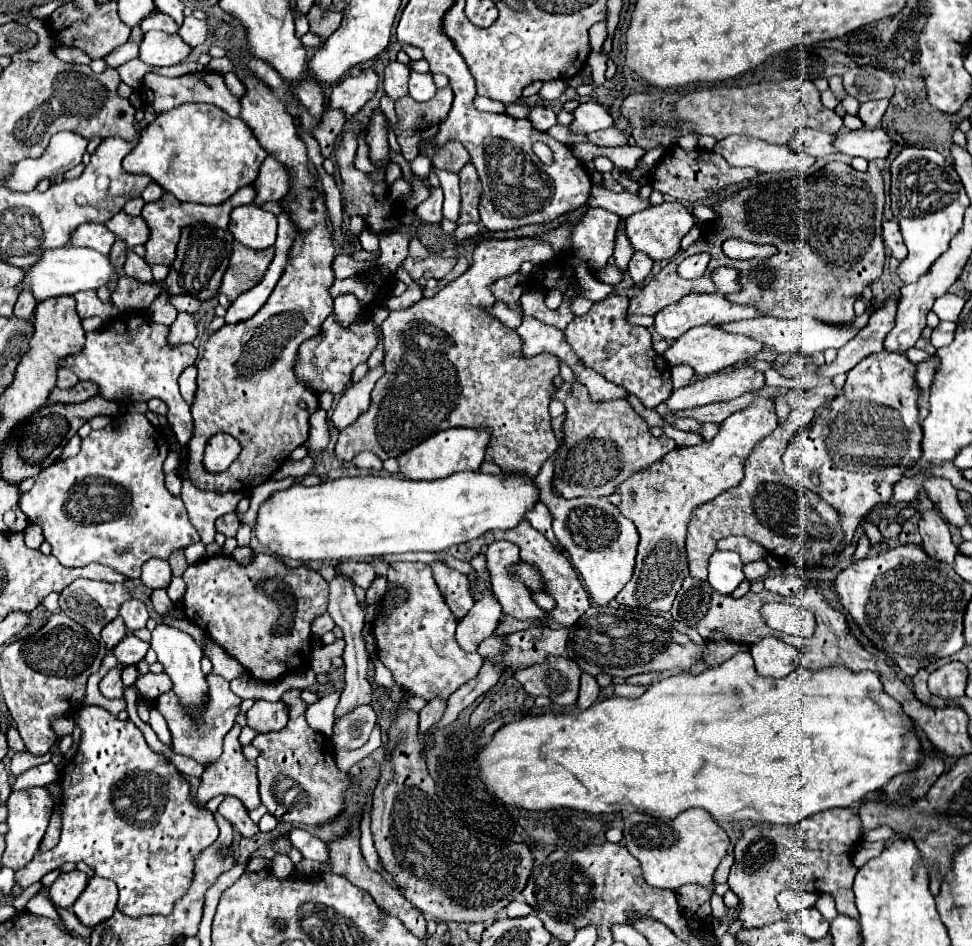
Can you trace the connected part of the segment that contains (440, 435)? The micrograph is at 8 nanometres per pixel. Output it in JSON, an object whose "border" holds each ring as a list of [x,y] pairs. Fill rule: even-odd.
{"border":[[[452,427],[446,431],[438,431],[436,435],[430,435],[430,439],[424,439],[422,443],[418,443],[416,447],[412,447],[410,451],[398,457],[400,473],[406,479],[432,481],[438,477],[448,477],[458,471],[478,471],[484,461],[488,441],[490,441],[490,429],[484,429],[484,427],[478,427],[478,429]]]}

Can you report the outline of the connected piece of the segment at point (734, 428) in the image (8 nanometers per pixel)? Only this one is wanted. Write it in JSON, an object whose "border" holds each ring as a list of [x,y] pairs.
{"border":[[[758,399],[750,407],[732,413],[726,421],[720,423],[718,435],[708,441],[700,443],[694,447],[676,447],[674,451],[666,453],[658,463],[652,467],[646,467],[646,471],[636,471],[626,479],[618,491],[622,495],[622,501],[618,505],[618,511],[628,517],[640,535],[638,543],[638,555],[636,555],[636,569],[632,579],[624,585],[624,589],[616,595],[616,601],[624,607],[630,609],[650,609],[650,611],[670,611],[672,601],[682,585],[682,579],[688,575],[688,561],[686,561],[686,551],[684,551],[684,541],[686,541],[686,527],[692,517],[694,507],[712,501],[716,495],[722,491],[738,485],[744,479],[742,473],[742,463],[746,455],[754,449],[754,445],[764,439],[770,431],[776,427],[776,413],[774,404],[769,399]]]}

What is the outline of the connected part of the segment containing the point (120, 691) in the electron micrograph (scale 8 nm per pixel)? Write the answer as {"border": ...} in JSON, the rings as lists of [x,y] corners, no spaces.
{"border":[[[114,667],[110,669],[104,679],[100,681],[100,693],[106,697],[106,699],[120,699],[124,695],[124,685],[122,685],[122,677],[120,677],[122,669],[120,667]]]}

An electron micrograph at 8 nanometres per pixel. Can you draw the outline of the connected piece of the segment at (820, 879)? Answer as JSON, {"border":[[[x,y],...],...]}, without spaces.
{"border":[[[830,809],[824,813],[816,813],[814,817],[806,817],[796,825],[756,825],[742,833],[738,843],[734,845],[734,865],[730,869],[728,885],[730,889],[740,897],[740,903],[744,905],[738,919],[744,921],[744,927],[762,927],[780,919],[786,919],[788,913],[784,913],[778,903],[776,895],[782,889],[804,889],[808,893],[832,893],[836,897],[838,913],[850,915],[858,921],[858,909],[854,905],[854,893],[852,893],[852,881],[856,875],[856,867],[852,865],[852,849],[856,839],[860,839],[860,817],[852,813],[852,809]]]}

